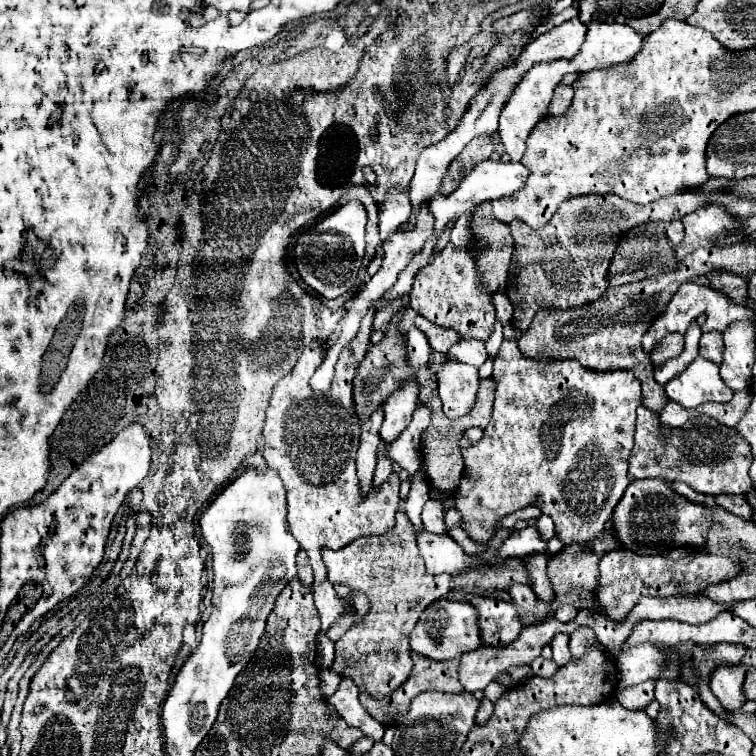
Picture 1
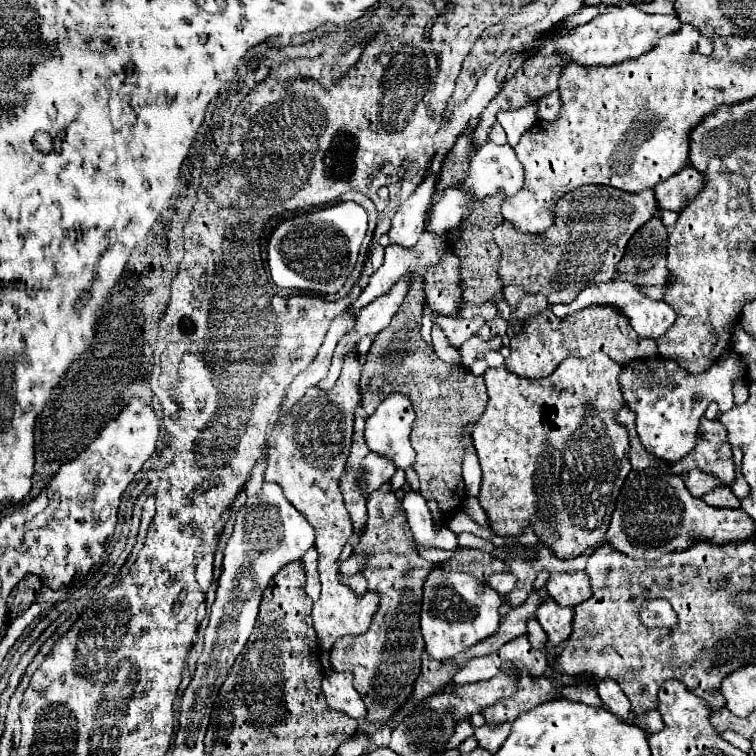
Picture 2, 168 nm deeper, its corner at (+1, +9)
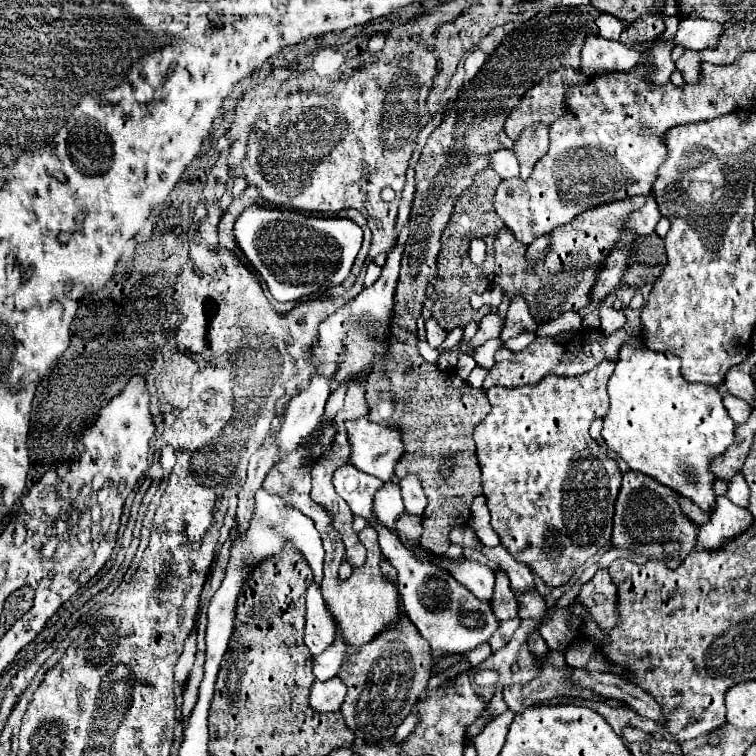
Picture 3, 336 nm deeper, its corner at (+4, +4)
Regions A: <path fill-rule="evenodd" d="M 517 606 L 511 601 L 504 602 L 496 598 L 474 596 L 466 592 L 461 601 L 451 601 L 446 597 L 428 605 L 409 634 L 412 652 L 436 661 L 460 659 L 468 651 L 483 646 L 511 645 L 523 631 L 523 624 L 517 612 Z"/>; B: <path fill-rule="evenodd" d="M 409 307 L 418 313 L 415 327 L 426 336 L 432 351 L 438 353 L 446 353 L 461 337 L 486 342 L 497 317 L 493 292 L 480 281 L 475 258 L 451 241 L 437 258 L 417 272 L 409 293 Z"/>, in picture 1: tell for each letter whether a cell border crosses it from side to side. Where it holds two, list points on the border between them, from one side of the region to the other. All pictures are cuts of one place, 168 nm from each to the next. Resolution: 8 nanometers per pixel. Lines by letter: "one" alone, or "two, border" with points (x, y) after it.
A: two, border (462, 600), (467, 601), (476, 612), (476, 622), (479, 628), (481, 644)
B: two, border (418, 315), (423, 315), (437, 325), (453, 329), (460, 337)

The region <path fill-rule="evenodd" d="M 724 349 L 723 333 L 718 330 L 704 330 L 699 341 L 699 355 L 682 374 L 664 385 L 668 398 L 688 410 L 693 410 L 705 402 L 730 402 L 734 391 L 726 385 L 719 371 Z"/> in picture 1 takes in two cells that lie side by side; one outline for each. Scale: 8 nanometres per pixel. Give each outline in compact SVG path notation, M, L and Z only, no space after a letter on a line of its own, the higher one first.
M718 330L703 331L699 341L699 356L720 366L724 357L723 333Z
M699 355L664 388L670 400L688 410L705 402L730 402L734 395L734 391L720 376L719 366Z

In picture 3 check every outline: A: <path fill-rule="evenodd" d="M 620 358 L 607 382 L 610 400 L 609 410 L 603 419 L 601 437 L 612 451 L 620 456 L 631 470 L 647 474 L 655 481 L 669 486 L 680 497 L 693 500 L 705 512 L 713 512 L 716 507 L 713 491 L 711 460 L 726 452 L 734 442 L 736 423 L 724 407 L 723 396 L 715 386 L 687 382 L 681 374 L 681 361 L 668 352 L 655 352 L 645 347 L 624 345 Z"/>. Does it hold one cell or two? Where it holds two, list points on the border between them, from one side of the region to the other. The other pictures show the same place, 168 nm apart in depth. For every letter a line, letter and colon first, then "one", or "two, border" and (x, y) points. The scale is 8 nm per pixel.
A: one

